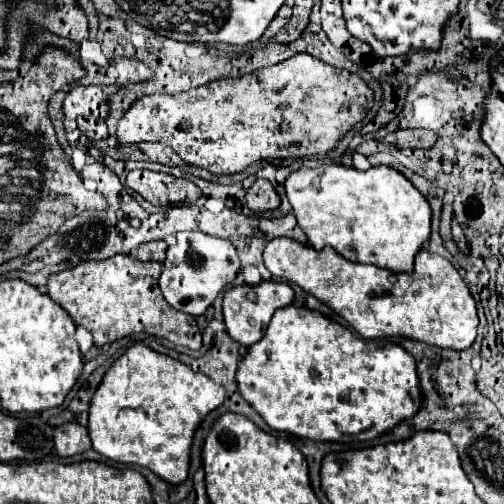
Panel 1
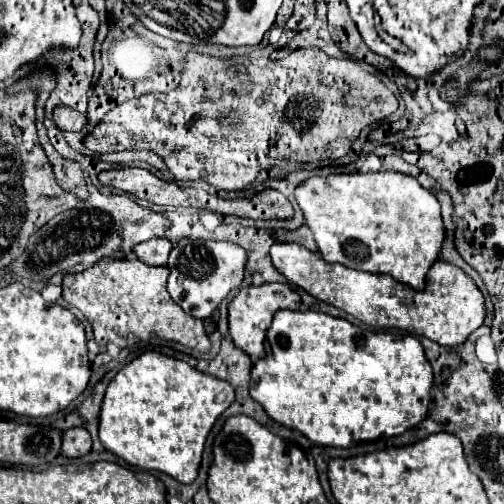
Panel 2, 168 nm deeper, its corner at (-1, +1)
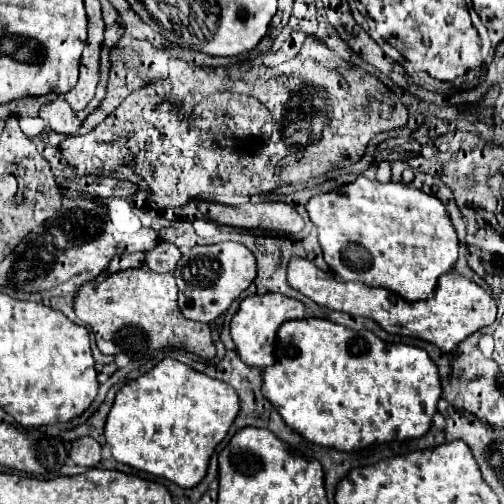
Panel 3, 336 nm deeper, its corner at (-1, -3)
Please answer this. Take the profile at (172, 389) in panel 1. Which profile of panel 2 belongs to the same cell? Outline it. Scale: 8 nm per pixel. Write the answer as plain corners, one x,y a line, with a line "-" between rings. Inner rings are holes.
146,350
108,384
100,408
100,442
130,466
158,470
190,484
198,476
206,436
232,400
232,384
226,380
198,372
162,352

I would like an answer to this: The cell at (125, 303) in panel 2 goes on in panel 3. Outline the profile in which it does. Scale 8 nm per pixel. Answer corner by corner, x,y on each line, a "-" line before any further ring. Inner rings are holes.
132,268
132,270
116,272
112,276
98,276
96,280
84,282
76,292
74,312
82,324
92,328
96,346
100,348
102,354
112,354
112,356
126,354
128,358
136,358
138,354
144,354
150,350
174,346
174,348
192,352
196,356
202,356
206,360
214,358
216,348
214,348
208,324
200,324
200,322
184,318
176,300
178,300
178,286
172,274
156,274
148,268

